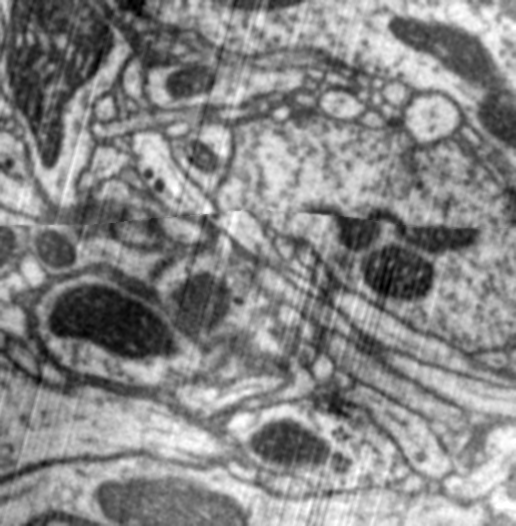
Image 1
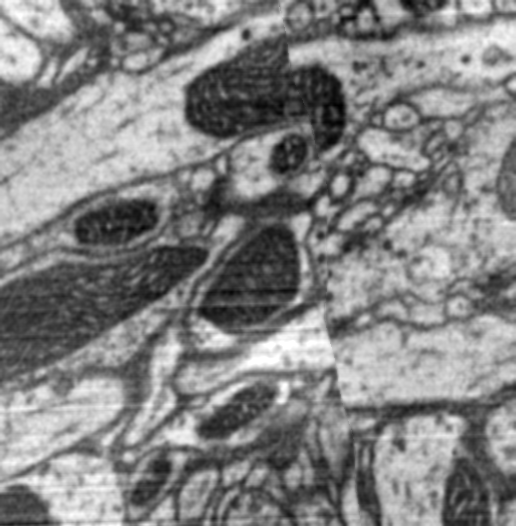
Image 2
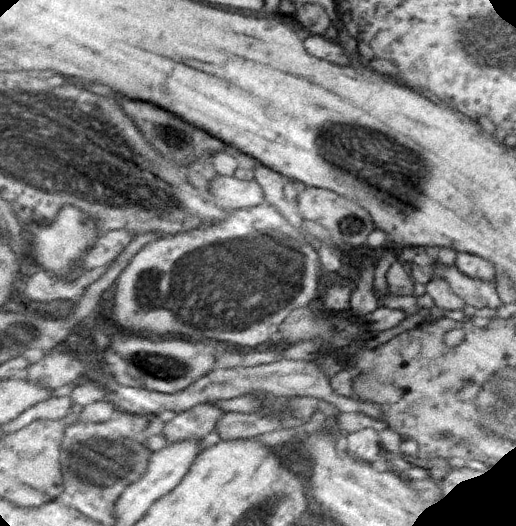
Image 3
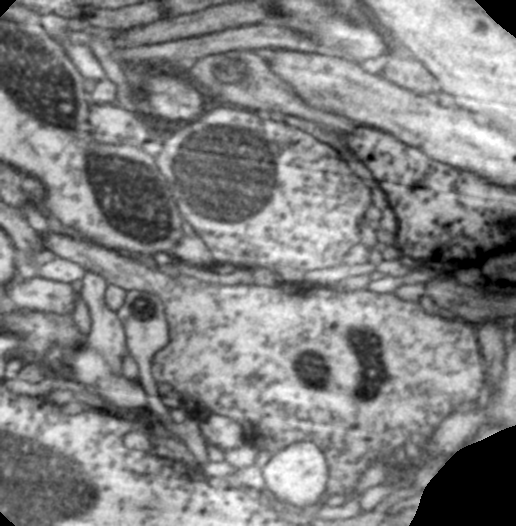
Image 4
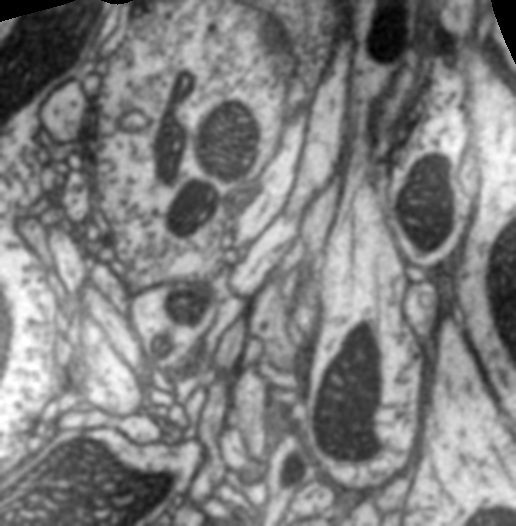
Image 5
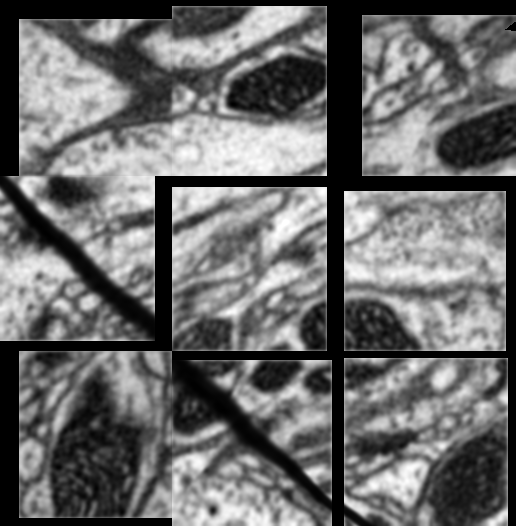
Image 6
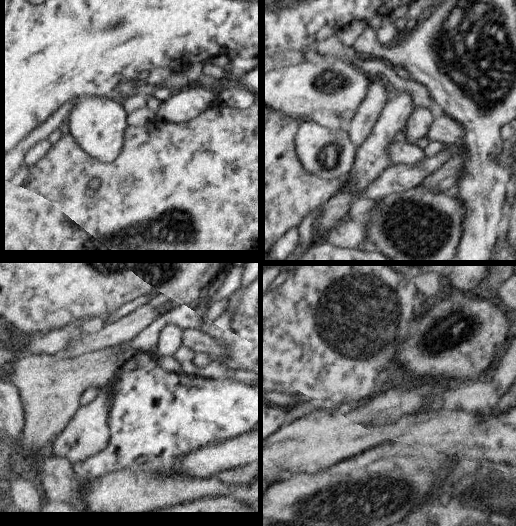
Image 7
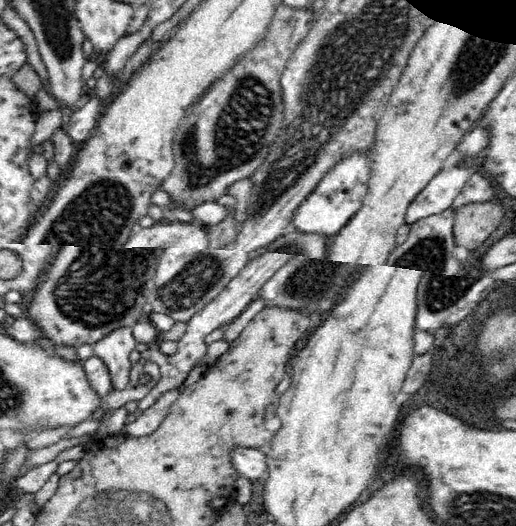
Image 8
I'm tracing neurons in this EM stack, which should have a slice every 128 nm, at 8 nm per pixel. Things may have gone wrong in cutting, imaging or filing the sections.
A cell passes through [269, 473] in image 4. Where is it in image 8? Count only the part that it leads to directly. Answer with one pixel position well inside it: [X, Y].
[104, 20]

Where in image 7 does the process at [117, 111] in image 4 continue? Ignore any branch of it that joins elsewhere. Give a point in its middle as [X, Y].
[467, 54]

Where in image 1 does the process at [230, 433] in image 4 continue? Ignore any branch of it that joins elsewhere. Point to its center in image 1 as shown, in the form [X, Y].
[340, 104]

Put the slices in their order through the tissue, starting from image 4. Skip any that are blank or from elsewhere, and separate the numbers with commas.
4, 7, 1, 5, 6, 8, 2, 3

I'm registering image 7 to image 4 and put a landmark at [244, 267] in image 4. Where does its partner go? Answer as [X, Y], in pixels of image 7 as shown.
[287, 255]

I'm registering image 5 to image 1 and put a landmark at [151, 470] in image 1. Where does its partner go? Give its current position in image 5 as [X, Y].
[488, 333]

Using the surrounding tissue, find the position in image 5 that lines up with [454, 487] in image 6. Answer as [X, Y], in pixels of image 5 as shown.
[43, 58]

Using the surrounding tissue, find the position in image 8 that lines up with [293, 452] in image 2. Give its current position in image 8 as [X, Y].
[476, 340]

